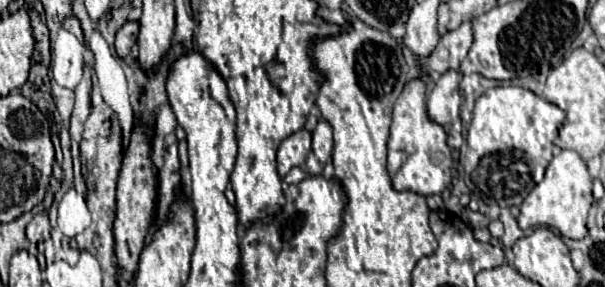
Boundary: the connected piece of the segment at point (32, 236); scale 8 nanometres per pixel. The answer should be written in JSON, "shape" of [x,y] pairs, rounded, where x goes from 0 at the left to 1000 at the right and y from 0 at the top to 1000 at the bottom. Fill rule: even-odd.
{"shape":[[[76,735],[61,742],[51,777],[45,784],[45,833],[50,843],[63,850],[71,836],[83,829],[84,784]]]}

